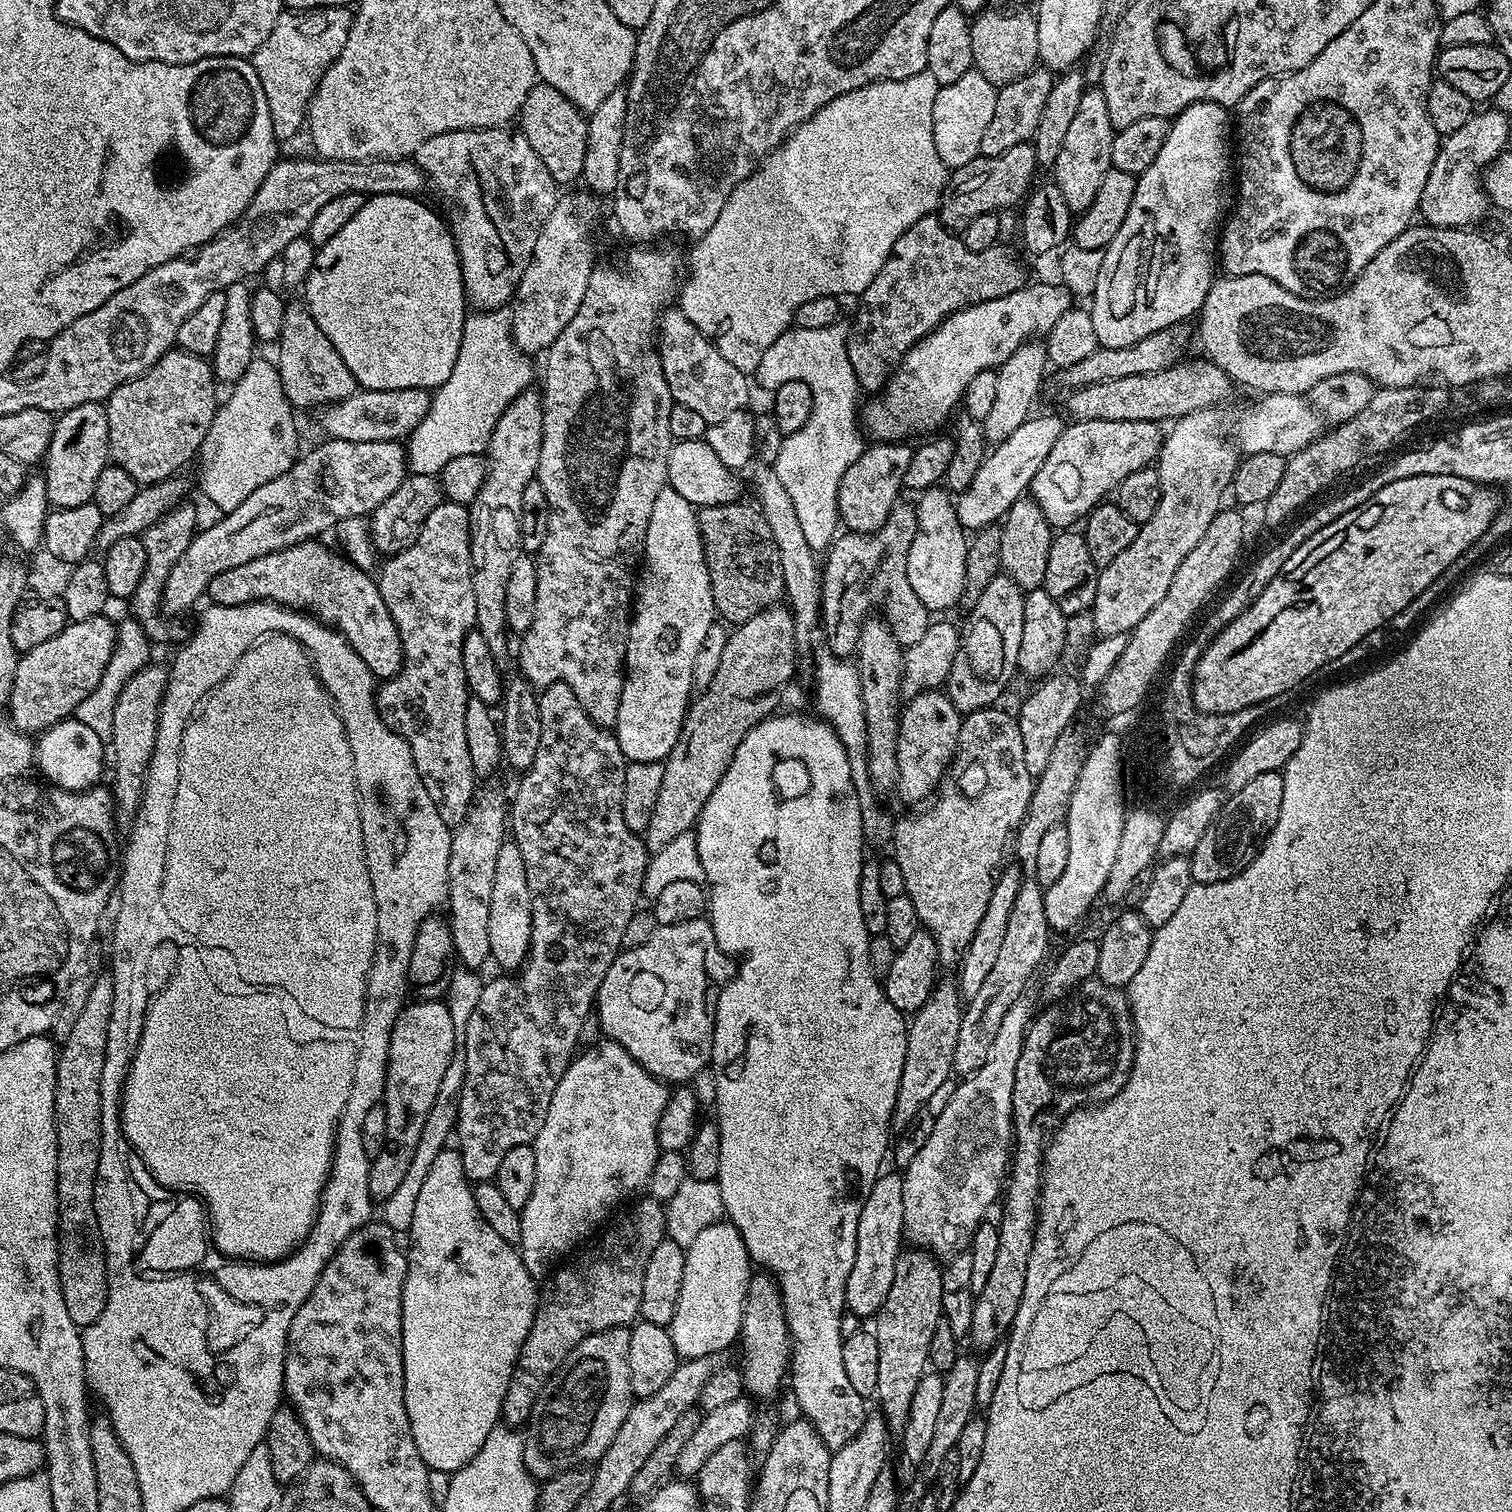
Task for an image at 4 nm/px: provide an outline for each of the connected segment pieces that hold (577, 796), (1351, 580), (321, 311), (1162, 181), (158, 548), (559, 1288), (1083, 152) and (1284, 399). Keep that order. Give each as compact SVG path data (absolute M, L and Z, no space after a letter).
M552 684L550 687L543 689L539 693L540 714L541 714L541 737L539 739L538 752L534 757L534 762L530 763L527 771L519 778L520 789L516 792L516 797L511 797L510 800L510 836L511 839L522 850L522 862L526 862L526 878L530 882L530 906L532 907L532 945L528 951L528 958L524 961L523 968L519 969L515 974L500 974L497 980L492 980L483 985L480 989L480 997L478 998L478 1006L474 1006L474 1014L470 1014L470 1022L466 1022L466 1034L462 1037L462 1059L464 1062L464 1081L462 1082L462 1090L460 1091L460 1105L458 1106L458 1118L456 1119L456 1126L454 1129L455 1139L460 1139L458 1143L458 1151L462 1158L462 1166L464 1172L472 1182L488 1182L495 1177L498 1166L502 1163L502 1157L510 1150L514 1150L514 1146L522 1146L523 1144L532 1144L536 1139L538 1130L542 1130L542 1122L546 1122L546 1110L550 1110L550 1098L554 1098L554 1090L558 1086L558 1082L562 1078L564 1071L568 1069L569 1064L572 1063L574 1057L578 1052L578 1045L580 1044L580 1031L584 1028L584 1021L593 1015L594 1005L596 1003L596 995L602 986L602 978L606 978L606 970L610 970L610 966L614 962L614 958L620 955L622 951L621 942L622 934L625 933L626 926L629 925L630 918L637 909L641 907L642 893L644 890L644 875L646 874L646 866L650 859L649 850L645 841L641 839L637 833L632 832L626 822L622 818L622 786L624 785L624 770L626 761L622 750L618 746L615 735L605 728L599 728L592 719L588 717L588 711L584 709L584 705L578 702L578 698L574 698L574 690L570 690L570 686L565 684Z
M1411 476L1382 486L1382 490L1378 490L1356 509L1342 514L1322 527L1322 530L1318 530L1313 537L1306 538L1306 542L1302 542L1302 546L1298 546L1298 550L1294 550L1294 554L1290 554L1290 558L1286 558L1286 566L1282 566L1282 570L1278 570L1278 574L1274 578L1270 578L1270 586L1266 586L1266 590L1262 590L1262 594L1258 594L1258 598L1254 598L1254 602L1245 612L1238 618L1234 618L1234 622L1227 624L1207 644L1204 653L1200 655L1200 661L1196 663L1196 670L1192 674L1193 702L1203 713L1214 715L1242 710L1276 697L1283 697L1283 692L1298 687L1303 680L1310 679L1319 668L1324 668L1327 664L1335 665L1346 650L1350 650L1355 644L1367 641L1371 632L1378 631L1383 624L1384 626L1391 625L1396 614L1403 612L1406 606L1409 606L1410 602L1418 597L1418 594L1426 590L1463 552L1474 546L1474 542L1482 537L1495 516L1501 512L1501 507L1502 496L1495 487L1457 476Z
M402 194L367 197L362 210L358 210L358 214L354 214L354 218L350 218L350 222L346 222L346 226L342 226L342 230L338 230L338 234L330 238L330 242L317 247L314 266L302 285L303 303L308 313L314 318L314 322L318 322L318 330L322 330L326 338L330 338L334 350L342 354L342 362L346 362L346 367L349 368L350 374L354 374L357 385L364 390L438 389L444 385L446 378L450 378L450 370L454 370L454 361L458 359L458 346L462 346L466 297L464 275L460 269L460 255L456 253L456 242L452 238L445 217L443 220L434 209L427 208L422 201L423 199L415 196L403 196Z
M1209 100L1201 104L1191 104L1186 110L1182 110L1171 121L1166 142L1162 142L1162 150L1158 150L1158 158L1146 166L1144 172L1136 176L1136 189L1134 190L1134 202L1130 202L1130 211L1126 214L1126 222L1122 222L1122 230L1114 234L1114 238L1103 249L1101 269L1098 270L1097 286L1090 297L1090 311L1094 318L1094 334L1096 342L1102 348L1121 348L1122 346L1134 346L1134 342L1142 342L1146 334L1154 334L1163 328L1170 328L1174 324L1187 321L1187 316L1195 317L1204 304L1206 294L1210 290L1215 269L1218 264L1218 241L1222 235L1222 221L1225 219L1224 207L1229 207L1228 187L1234 184L1234 152L1228 149L1228 132L1230 136L1230 112L1222 104L1211 104Z
M181 502L169 512L165 512L159 520L154 521L146 529L142 537L146 550L146 570L142 574L142 582L138 582L134 594L130 597L130 605L132 604L130 612L133 617L140 621L148 639L157 645L158 643L168 644L171 640L177 639L176 641L179 641L181 639L180 628L176 622L161 615L160 599L164 593L166 578L170 578L170 570L174 570L174 564L178 562L178 558L182 558L182 554L186 554L186 548L190 546L190 542L196 537L198 531L196 508L188 503Z
M651 1198L643 1199L638 1201L625 1216L618 1217L616 1221L613 1219L607 1225L608 1233L589 1252L581 1251L575 1259L568 1262L573 1264L565 1263L557 1267L543 1281L538 1292L536 1313L530 1326L530 1334L526 1334L526 1342L522 1342L522 1350L518 1354L516 1365L510 1374L510 1382L506 1386L506 1398L500 1411L505 1425L527 1425L530 1414L538 1402L538 1394L542 1394L546 1382L550 1382L550 1378L560 1369L562 1362L566 1362L570 1350L578 1347L586 1337L598 1334L602 1330L631 1325L639 1317L642 1278L646 1278L646 1262L650 1262L650 1254L654 1254L654 1246L658 1246L658 1242L666 1238L665 1205Z
M1089 87L1082 94L1082 102L1078 102L1078 110L1062 142L1062 148L1054 165L1056 177L1054 183L1066 200L1066 206L1072 214L1084 212L1094 202L1094 194L1098 194L1098 185L1112 167L1110 146L1114 142L1116 132L1110 122L1110 109L1106 107L1106 98L1099 87Z
M1269 392L1261 395L1260 400L1236 424L1234 444L1244 456L1254 454L1278 454L1290 457L1301 452L1306 446L1317 443L1316 436L1322 429L1322 421L1315 408L1303 395Z

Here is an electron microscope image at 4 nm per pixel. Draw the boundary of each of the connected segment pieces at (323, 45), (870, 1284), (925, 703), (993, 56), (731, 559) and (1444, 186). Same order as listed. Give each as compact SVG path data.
M347 7L311 8L305 12L285 10L280 13L274 30L270 30L270 38L252 53L250 59L256 67L258 82L262 82L266 106L270 106L277 141L292 140L305 127L308 103L324 71L342 54L342 46L350 38L353 13L348 11Z
M885 1171L874 1182L870 1198L864 1200L862 1218L858 1218L858 1242L854 1254L854 1267L850 1269L850 1278L846 1278L846 1298L844 1307L856 1316L875 1317L890 1286L894 1282L894 1266L898 1262L902 1245L905 1243L904 1211L902 1210L903 1175L899 1171Z
M940 690L913 696L903 705L896 751L898 778L894 792L906 803L912 804L908 806L916 806L927 801L940 787L940 781L952 764L952 755L956 753L961 719L962 713L954 706L954 702L950 702L947 694Z
M985 10L971 21L970 46L974 49L972 63L975 71L986 78L986 82L1003 86L1018 82L1033 68L1037 67L1040 51L1038 50L1038 26L1036 17L1028 12L992 12Z
M744 503L706 506L696 513L716 615L728 626L745 623L760 611L779 605L784 596L782 562L770 526L759 507Z
M1495 110L1489 112L1477 111L1454 134L1443 137L1440 149L1434 158L1434 166L1430 166L1430 178L1426 178L1426 187L1422 190L1419 215L1424 216L1423 223L1434 228L1467 228L1471 229L1487 214L1490 209L1488 193L1484 191L1482 173L1499 158L1501 152L1509 147L1508 120L1505 113Z

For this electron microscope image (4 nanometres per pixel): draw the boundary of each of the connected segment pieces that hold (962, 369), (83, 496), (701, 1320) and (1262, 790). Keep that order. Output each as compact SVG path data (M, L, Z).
M1060 282L1055 284L1025 283L1024 287L1014 290L997 300L987 300L981 304L969 304L968 307L950 314L930 334L926 334L912 347L911 350L900 357L891 376L884 382L879 393L871 397L868 405L861 407L858 412L858 423L863 435L869 441L881 444L894 444L907 441L908 436L920 436L923 432L932 434L936 427L951 414L957 411L958 405L963 401L966 386L974 379L974 374L982 374L982 370L1000 367L1018 346L1022 346L1037 334L1047 334L1058 318L1066 314L1074 306L1074 297Z
M86 402L55 417L50 446L42 461L48 503L53 509L73 508L92 503L94 486L98 482L98 477L102 475L102 470L110 462L109 423L110 412L103 403Z
M727 1222L706 1226L706 1230L702 1230L702 1234L698 1234L698 1238L694 1238L694 1242L686 1249L684 1257L686 1270L682 1274L682 1294L678 1294L678 1306L674 1310L670 1331L677 1357L692 1360L713 1355L718 1350L715 1348L728 1348L731 1344L733 1347L740 1332L743 1300L754 1265L748 1257L746 1242L742 1242L742 1234L738 1234L736 1227Z
M1267 772L1258 774L1251 782L1246 782L1242 790L1231 793L1227 797L1226 803L1216 816L1216 821L1202 834L1202 839L1198 841L1198 846L1194 846L1190 857L1190 870L1193 881L1197 884L1209 884L1210 882L1226 882L1226 878L1234 878L1259 854L1264 840L1272 833L1274 826L1278 822L1278 810L1282 810L1282 786L1284 778L1280 772Z

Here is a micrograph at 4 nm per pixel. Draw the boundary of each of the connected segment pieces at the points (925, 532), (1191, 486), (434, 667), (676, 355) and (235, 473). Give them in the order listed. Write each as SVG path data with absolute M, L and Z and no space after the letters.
M931 487L919 497L920 501L915 501L918 528L914 542L910 542L910 554L906 558L906 574L910 578L910 586L914 586L914 594L922 598L932 614L947 613L944 612L947 608L961 603L969 541L964 527L956 528L960 520L956 517L955 503L947 491L939 490L939 487Z
M1203 408L1194 414L1186 414L1179 417L1171 425L1172 429L1167 429L1164 443L1160 446L1158 457L1158 471L1160 473L1160 497L1158 498L1158 510L1154 510L1154 515L1136 530L1134 542L1110 562L1110 566L1099 569L1096 578L1096 593L1091 606L1091 613L1094 620L1094 628L1101 637L1131 633L1133 628L1166 598L1166 590L1170 590L1170 582L1174 582L1174 570L1182 566L1182 558L1198 546L1198 541L1202 534L1206 534L1206 526L1214 522L1214 518L1222 511L1225 503L1224 492L1229 491L1232 475L1236 473L1238 463L1238 452L1231 443L1224 441L1224 436L1220 433L1220 424L1216 421L1217 413L1210 408Z
M441 502L437 508L430 510L430 518L422 522L422 530L418 538L406 550L402 550L396 556L389 556L383 562L384 569L378 575L382 602L386 602L386 610L390 610L390 618L394 618L394 626L398 626L398 634L402 638L402 650L404 661L397 676L391 676L389 680L383 681L376 690L376 708L380 712L382 722L390 726L410 746L410 754L414 754L414 766L418 766L418 774L422 778L422 786L426 786L426 794L438 806L438 814L446 826L455 829L466 818L468 807L472 801L472 795L478 787L478 777L474 766L470 762L470 749L466 747L466 706L470 699L468 683L466 682L466 670L462 670L462 642L466 642L466 634L476 627L476 607L474 606L474 582L472 581L472 539L470 538L469 509L462 504Z
M669 306L661 311L658 321L658 347L662 358L662 374L666 374L666 386L670 386L670 394L675 403L687 406L689 410L695 410L697 414L702 414L702 418L706 418L709 425L722 422L730 418L730 414L745 411L749 407L747 405L749 377L742 370L738 370L734 362L726 359L716 349L716 345L705 338L702 330L698 330L698 326L694 326L694 322L690 322L690 318L682 314L678 306Z
M253 362L246 367L243 379L239 379L234 384L236 396L228 400L228 406L232 416L224 424L226 436L222 450L216 454L205 451L204 456L204 483L200 488L204 491L204 496L212 500L212 504L219 510L237 508L242 506L246 498L254 490L258 490L260 484L270 482L278 474L286 474L290 470L291 464L301 455L300 436L292 429L292 415L294 409L292 404L284 397L284 387L278 379L278 368L275 363L259 364Z

